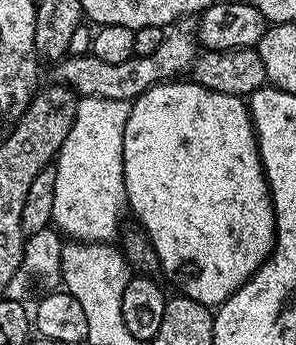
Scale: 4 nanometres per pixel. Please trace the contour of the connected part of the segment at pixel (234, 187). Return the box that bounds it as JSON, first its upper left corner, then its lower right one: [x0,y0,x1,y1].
[121,80,277,308]

